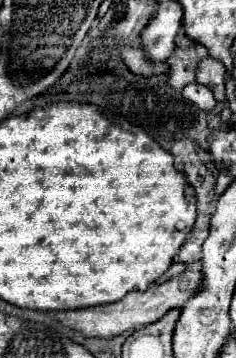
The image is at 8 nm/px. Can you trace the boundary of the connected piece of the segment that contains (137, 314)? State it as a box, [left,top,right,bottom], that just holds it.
[58,268,204,338]

